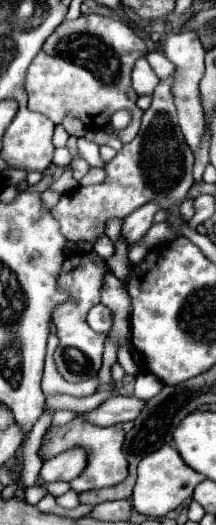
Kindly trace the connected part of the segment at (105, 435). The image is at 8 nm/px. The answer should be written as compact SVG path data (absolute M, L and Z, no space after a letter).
M75 417L73 421L65 423L65 425L47 429L47 433L43 435L43 441L41 441L40 457L48 460L71 447L83 447L91 455L91 461L89 461L85 473L81 473L77 479L69 482L71 490L81 493L91 489L113 487L127 477L127 459L123 453L123 439L125 439L123 425L101 427L101 425L91 425L91 423L83 421L83 417Z

